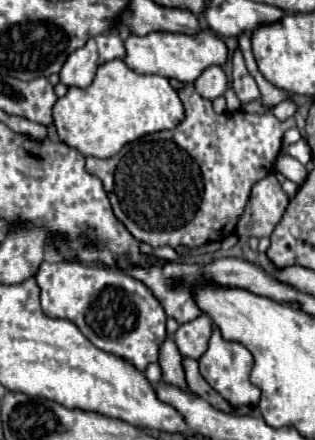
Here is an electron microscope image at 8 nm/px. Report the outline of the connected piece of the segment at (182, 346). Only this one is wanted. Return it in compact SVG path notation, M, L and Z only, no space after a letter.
M200 315L198 319L184 323L174 333L174 341L184 357L200 359L208 349L208 339L212 333L212 321L208 315Z

